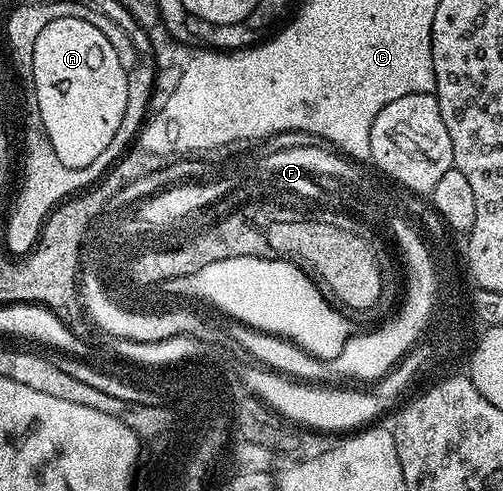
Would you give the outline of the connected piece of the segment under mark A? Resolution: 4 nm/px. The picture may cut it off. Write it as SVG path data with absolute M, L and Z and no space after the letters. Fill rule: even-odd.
M61 17L50 21L42 30L35 47L35 86L37 104L40 105L41 121L44 131L51 131L55 139L55 151L63 163L87 163L91 155L99 155L103 147L107 148L107 139L123 115L123 78L128 70L117 61L116 50L109 43L102 27L93 25L88 19Z

